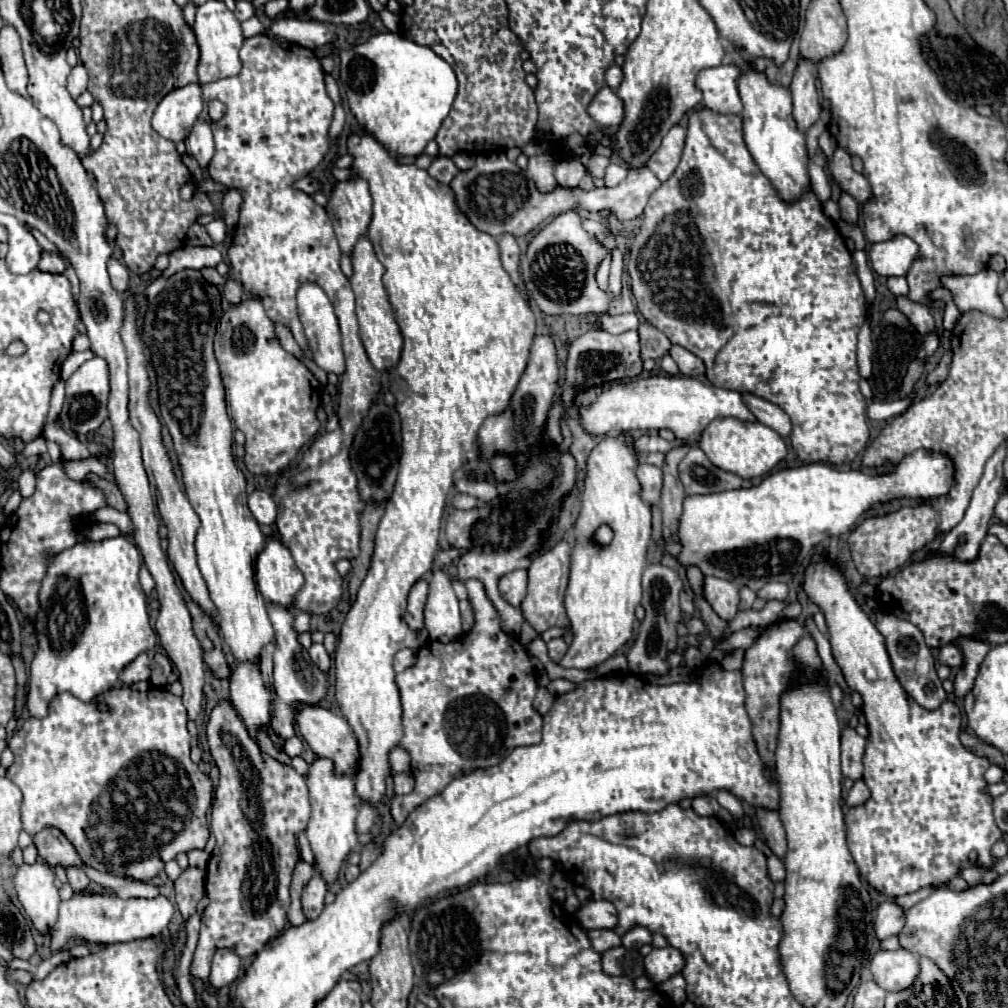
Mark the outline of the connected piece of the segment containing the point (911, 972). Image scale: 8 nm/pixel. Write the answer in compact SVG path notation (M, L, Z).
M904 948L894 952L878 950L870 962L870 970L874 982L884 990L906 990L906 986L912 986L914 978L918 978L918 956Z

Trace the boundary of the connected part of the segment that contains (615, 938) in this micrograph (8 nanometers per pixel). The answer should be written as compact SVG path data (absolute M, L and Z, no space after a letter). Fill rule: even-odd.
M586 930L586 934L588 934L594 950L598 950L600 954L622 944L622 938L614 930Z

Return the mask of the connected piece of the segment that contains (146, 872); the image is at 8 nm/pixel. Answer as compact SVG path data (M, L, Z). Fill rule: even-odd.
M120 686L96 700L106 702L110 712L102 712L94 702L82 702L64 692L52 700L46 718L28 718L8 742L14 764L6 776L24 794L22 824L30 836L46 826L54 826L64 832L88 866L106 874L150 882L180 852L206 846L212 780L190 760L192 736L186 728L186 708L178 696L166 688L152 686L140 692Z

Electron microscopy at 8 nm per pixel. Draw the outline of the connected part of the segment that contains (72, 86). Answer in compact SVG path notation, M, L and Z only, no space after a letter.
M76 64L70 74L68 74L68 92L72 98L78 98L84 90L86 90L86 84L88 84L88 72L82 64Z

